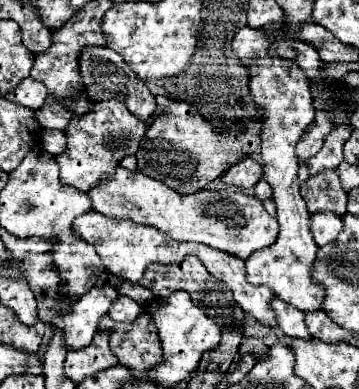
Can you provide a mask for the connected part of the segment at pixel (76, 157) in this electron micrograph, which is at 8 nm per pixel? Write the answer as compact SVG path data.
M116 98L98 102L94 112L88 116L74 116L64 130L66 150L56 156L56 162L60 166L60 180L72 188L78 188L80 192L96 188L100 182L108 180L108 176L116 174L116 168L120 166L120 160L124 156L130 156L138 150L146 128L150 128L150 122L156 116L160 116L160 108L154 110L150 120L142 122L134 114L130 114L128 108Z

